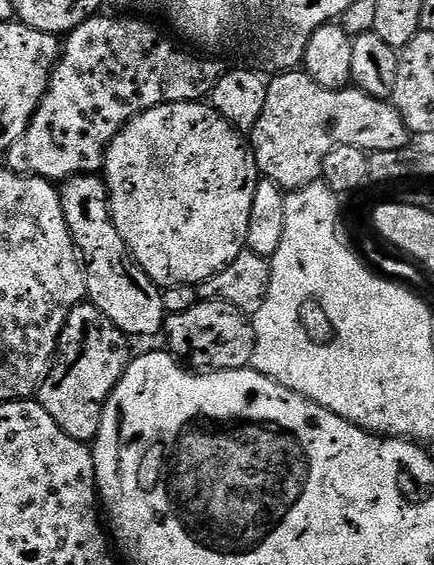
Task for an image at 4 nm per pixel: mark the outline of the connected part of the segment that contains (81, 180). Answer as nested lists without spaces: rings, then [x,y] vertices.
[[[83,173],[69,177],[59,186],[59,191],[62,215],[84,263],[84,275],[88,279],[87,300],[129,338],[159,334],[166,320],[161,286],[146,275],[143,267],[132,258],[122,235],[118,235],[108,206],[108,184],[103,176]]]

